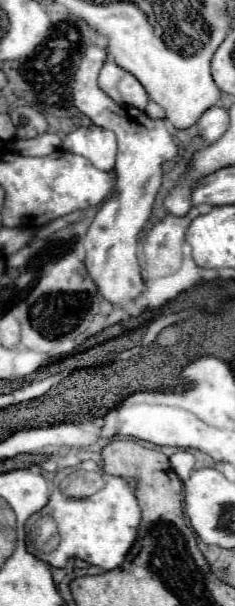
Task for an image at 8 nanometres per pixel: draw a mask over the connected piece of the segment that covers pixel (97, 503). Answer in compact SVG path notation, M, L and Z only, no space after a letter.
M105 475L105 487L95 495L87 499L59 497L43 509L43 515L51 515L55 519L61 537L57 551L45 557L51 567L65 567L69 559L79 557L91 565L103 567L105 571L123 563L129 547L137 537L137 527L141 521L141 509L129 481L111 475Z

